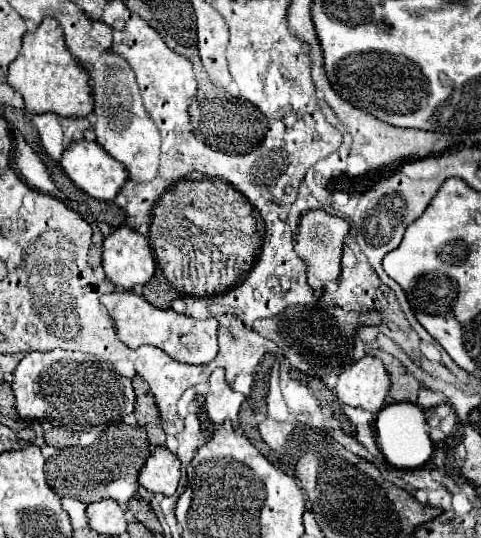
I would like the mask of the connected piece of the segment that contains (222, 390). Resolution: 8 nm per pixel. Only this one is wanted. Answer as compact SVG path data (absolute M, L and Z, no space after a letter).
M215 369L211 379L209 379L209 393L207 393L207 415L213 423L223 423L223 421L231 421L233 425L237 425L237 415L239 415L239 407L245 401L245 397L237 391L233 391L227 381L225 381L225 371L223 369Z

